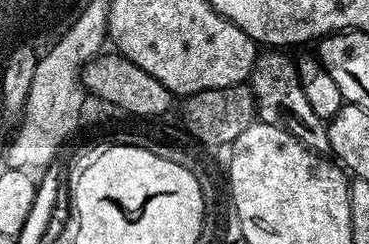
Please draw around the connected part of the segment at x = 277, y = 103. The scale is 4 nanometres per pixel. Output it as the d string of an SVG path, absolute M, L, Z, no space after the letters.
M268 48L257 53L250 85L259 121L271 126L282 126L286 132L290 132L290 136L298 139L307 150L314 151L318 156L327 155L330 151L330 136L325 119L314 116L314 108L310 108L310 104L302 92L296 63L291 57L288 59L284 54L287 53L276 48Z

